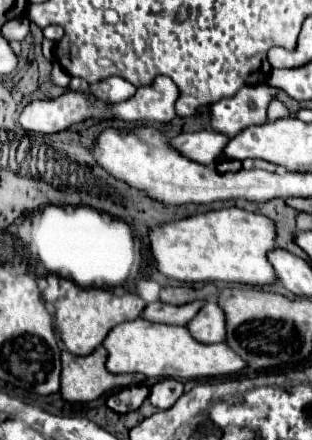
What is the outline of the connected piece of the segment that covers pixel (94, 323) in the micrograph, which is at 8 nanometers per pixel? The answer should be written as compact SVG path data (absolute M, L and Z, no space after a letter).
M47 275L47 281L49 287L43 291L43 299L55 303L55 321L61 333L61 341L73 355L89 355L91 351L95 351L95 347L103 343L107 333L115 325L137 319L147 307L147 303L133 291L115 293L111 289L97 289L97 287L83 289L73 281L57 275Z

